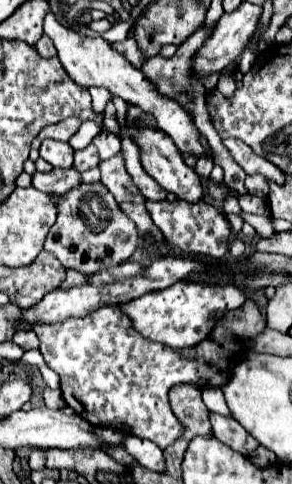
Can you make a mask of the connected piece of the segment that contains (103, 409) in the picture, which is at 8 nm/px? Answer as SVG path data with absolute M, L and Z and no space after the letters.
M119 305L99 307L79 319L65 319L57 323L33 323L33 331L39 337L39 351L45 363L61 377L61 393L65 403L95 427L117 427L129 435L149 439L161 449L167 449L183 435L183 423L173 415L169 405L169 389L175 385L197 385L198 388L223 387L233 367L245 357L249 341L235 337L225 327L215 327L207 339L195 345L195 357L187 359L181 351L175 351L163 343L153 343L137 335L131 319L121 311Z

